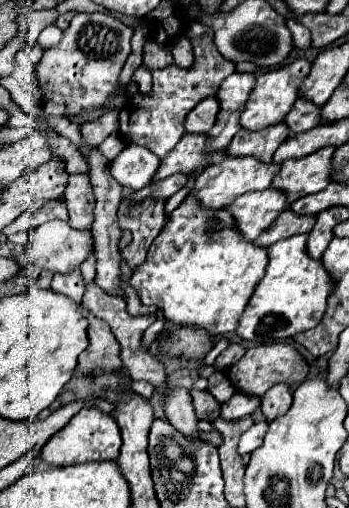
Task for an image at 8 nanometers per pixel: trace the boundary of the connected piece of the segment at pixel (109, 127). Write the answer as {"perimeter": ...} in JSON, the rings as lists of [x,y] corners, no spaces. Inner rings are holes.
{"perimeter":[[[108,111],[106,115],[102,115],[102,121],[98,119],[98,121],[90,121],[90,123],[82,123],[78,129],[80,129],[84,145],[98,147],[112,131],[116,131],[116,119],[118,119],[118,113]]]}

